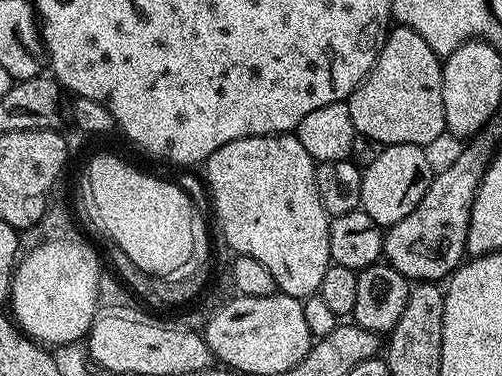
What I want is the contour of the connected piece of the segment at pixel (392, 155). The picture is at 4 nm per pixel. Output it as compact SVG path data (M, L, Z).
M388 145L377 151L379 153L371 159L370 166L365 166L362 169L362 190L360 191L362 203L360 209L361 212L372 215L376 224L389 227L400 223L400 219L404 219L404 215L412 215L412 211L416 211L420 199L424 199L424 191L428 191L428 187L432 183L436 169L435 166L430 166L430 161L426 158L427 150L420 145Z

